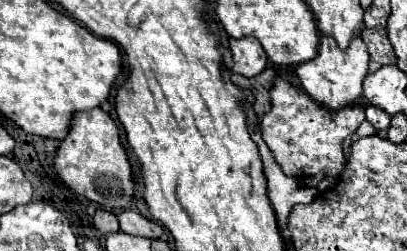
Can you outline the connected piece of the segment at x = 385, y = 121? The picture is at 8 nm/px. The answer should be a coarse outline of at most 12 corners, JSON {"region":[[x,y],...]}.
{"region":[[369,105],[367,121],[377,131],[389,129],[391,117]]}

